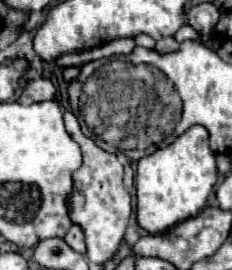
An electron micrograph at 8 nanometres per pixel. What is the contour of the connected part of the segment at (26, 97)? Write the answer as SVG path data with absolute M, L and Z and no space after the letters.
M36 78L36 80L26 82L18 102L20 104L32 104L32 102L42 102L42 100L52 100L54 92L56 90L48 78Z

